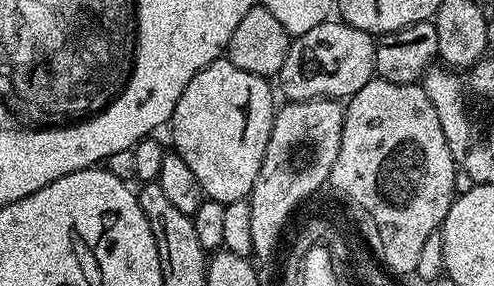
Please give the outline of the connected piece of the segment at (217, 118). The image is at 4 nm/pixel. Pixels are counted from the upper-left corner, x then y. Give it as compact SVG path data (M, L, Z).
M219 59L211 65L205 65L188 83L188 87L184 87L172 118L173 148L184 159L184 163L188 163L196 179L200 179L202 192L209 200L220 201L227 206L233 201L249 198L256 175L260 175L260 163L264 163L264 151L268 151L268 135L272 135L276 104L275 90L272 85L270 90L270 85L267 78L240 71L240 67L230 61Z

